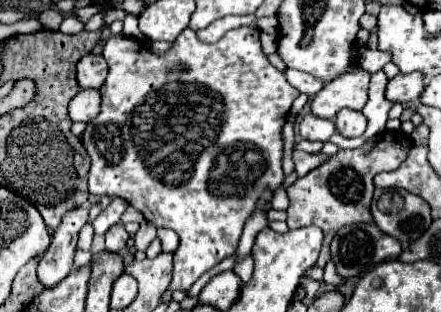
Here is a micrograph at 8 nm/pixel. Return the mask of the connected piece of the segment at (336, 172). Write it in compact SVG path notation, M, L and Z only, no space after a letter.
M386 130L374 138L368 138L364 146L356 150L338 150L322 166L308 172L304 178L296 180L286 188L290 206L288 206L288 228L298 226L318 226L322 228L324 240L315 266L323 268L331 260L330 244L334 234L350 222L372 222L370 202L374 194L372 178L384 170L396 170L408 156L412 142L400 130Z

